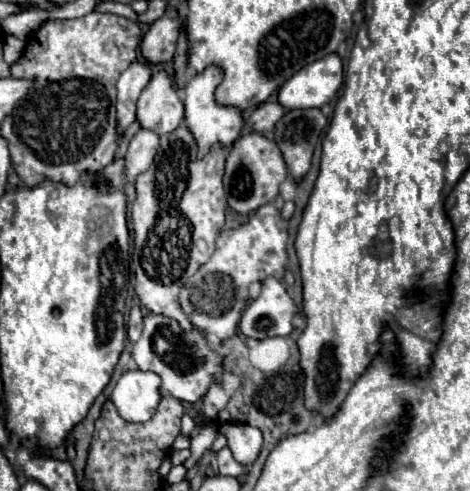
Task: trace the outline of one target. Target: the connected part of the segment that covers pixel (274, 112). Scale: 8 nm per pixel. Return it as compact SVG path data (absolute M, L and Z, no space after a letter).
M264 102L260 104L248 118L248 124L254 132L266 132L274 130L276 122L286 114L286 110L278 102Z

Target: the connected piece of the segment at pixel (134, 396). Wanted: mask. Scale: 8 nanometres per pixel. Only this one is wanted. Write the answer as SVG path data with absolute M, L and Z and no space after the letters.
M126 372L112 390L112 402L128 422L146 422L162 400L160 376L154 372Z

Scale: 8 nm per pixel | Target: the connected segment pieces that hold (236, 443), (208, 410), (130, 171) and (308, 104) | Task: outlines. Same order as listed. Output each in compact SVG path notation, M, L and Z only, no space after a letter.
M222 424L218 432L226 436L232 456L240 464L252 466L262 448L262 432L248 424Z
M212 384L212 388L208 388L206 396L204 396L204 414L208 422L214 422L216 414L226 408L228 404L228 394L224 392L224 388L220 384Z
M140 128L136 132L136 136L130 140L128 152L126 152L126 176L130 182L136 180L138 174L142 174L144 170L150 168L156 152L158 152L158 146L160 146L160 136L156 136L156 132L152 132L148 128Z
M328 54L282 84L278 90L278 102L286 108L320 108L328 104L342 86L344 70L338 54Z

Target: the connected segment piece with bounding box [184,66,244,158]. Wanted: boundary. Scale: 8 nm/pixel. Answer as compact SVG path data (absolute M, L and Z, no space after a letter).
M208 66L204 72L194 74L192 80L186 86L186 98L184 98L184 106L186 106L186 116L184 116L184 124L192 130L196 142L198 142L198 156L206 156L208 150L212 148L212 144L222 142L224 146L232 146L242 128L244 128L244 120L242 120L242 112L234 106L222 106L216 102L214 92L218 88L218 84L222 82L224 72L218 66Z

